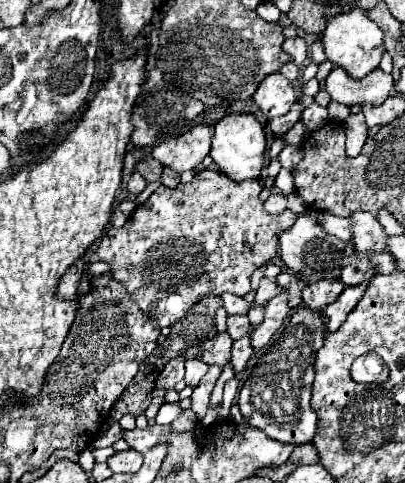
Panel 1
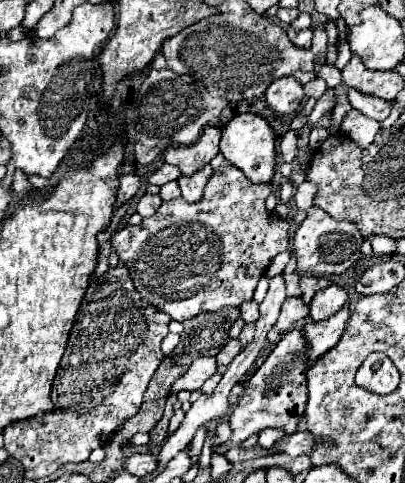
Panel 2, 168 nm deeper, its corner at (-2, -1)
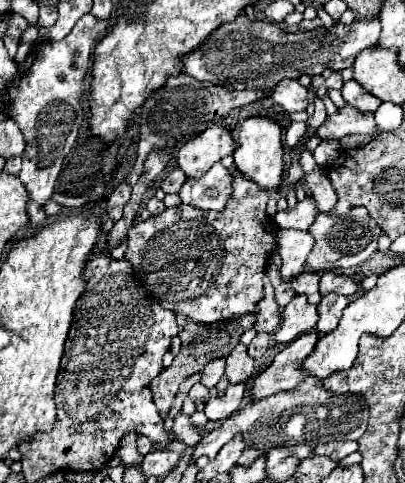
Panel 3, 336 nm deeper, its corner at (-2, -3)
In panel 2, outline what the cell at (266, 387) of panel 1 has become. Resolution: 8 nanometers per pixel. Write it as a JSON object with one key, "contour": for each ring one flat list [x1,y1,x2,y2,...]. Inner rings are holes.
{"contour":[[299,328,291,330,281,338,281,342,273,348,273,352,267,356,267,360,255,370,255,374,247,382,245,396,235,406,229,426,233,430,231,438,219,448,221,454,227,450,239,446,243,440,247,440,253,432,263,428,277,428,285,430,287,434,293,434,305,414,307,404,307,342,303,338,303,332]]}

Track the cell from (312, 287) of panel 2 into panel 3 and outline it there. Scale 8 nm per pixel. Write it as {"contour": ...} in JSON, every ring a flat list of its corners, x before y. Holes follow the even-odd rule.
{"contour":[[333,272,321,274,321,280,319,280,319,292,321,292,321,296,325,296,325,294,329,294,329,292,343,294,343,296,351,296,351,294,355,294,357,290,361,290,359,284,353,282,353,280,347,278,347,276,333,274]]}

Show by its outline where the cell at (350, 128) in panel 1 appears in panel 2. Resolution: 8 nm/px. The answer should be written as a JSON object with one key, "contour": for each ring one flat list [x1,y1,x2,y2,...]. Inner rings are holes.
{"contour":[[351,110,341,124,341,134,351,138,353,142,357,142,361,148,367,148,373,142,379,128,381,126,375,120,367,118,365,114,361,114,357,110]]}

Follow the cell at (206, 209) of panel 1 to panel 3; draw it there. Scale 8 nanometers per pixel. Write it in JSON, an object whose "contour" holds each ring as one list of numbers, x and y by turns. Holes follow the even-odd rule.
{"contour":[[243,174,233,176,231,188,233,196,227,200,227,206,221,212,205,212,189,204,179,204,135,224,133,228,129,228,127,234,125,260,133,266,143,288,153,300,161,304,161,308,175,314,185,314,193,322,211,324,231,316,255,312,255,304,263,296,263,274,267,270,267,264,271,262,273,252,277,250,279,228,265,212,269,192,259,188]]}

